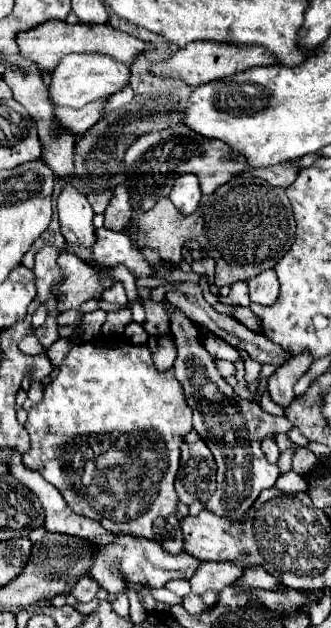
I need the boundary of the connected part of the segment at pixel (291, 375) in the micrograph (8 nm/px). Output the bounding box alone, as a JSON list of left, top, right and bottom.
[268,352,312,406]

